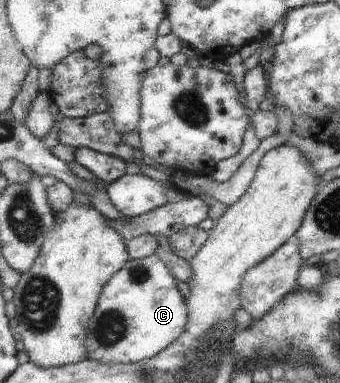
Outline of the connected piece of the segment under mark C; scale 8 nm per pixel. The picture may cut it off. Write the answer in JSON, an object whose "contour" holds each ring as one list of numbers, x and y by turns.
{"contour":[[157,253,129,263,103,288,86,340,88,359,104,364,136,364,158,356,185,327,188,311,166,261]]}

